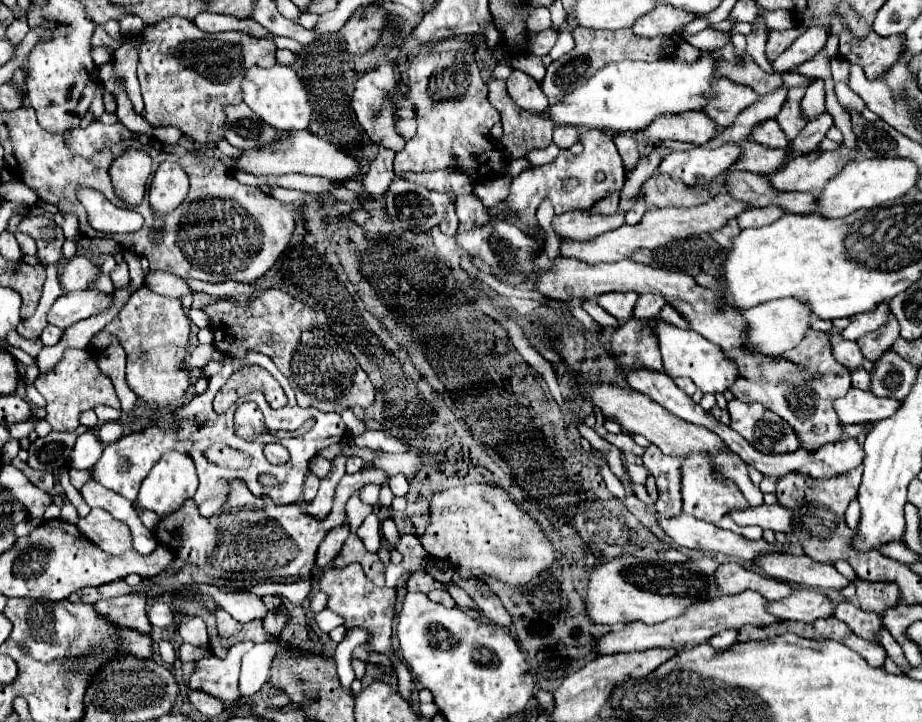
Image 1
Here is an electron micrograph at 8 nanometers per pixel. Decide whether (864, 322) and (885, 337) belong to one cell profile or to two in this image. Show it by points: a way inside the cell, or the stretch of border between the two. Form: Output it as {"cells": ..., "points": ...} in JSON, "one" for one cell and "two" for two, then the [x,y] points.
{"cells":"two","points":[[857,342],[863,335],[872,333],[884,326],[884,324],[887,324],[888,320],[890,320],[890,314],[892,314]]}

